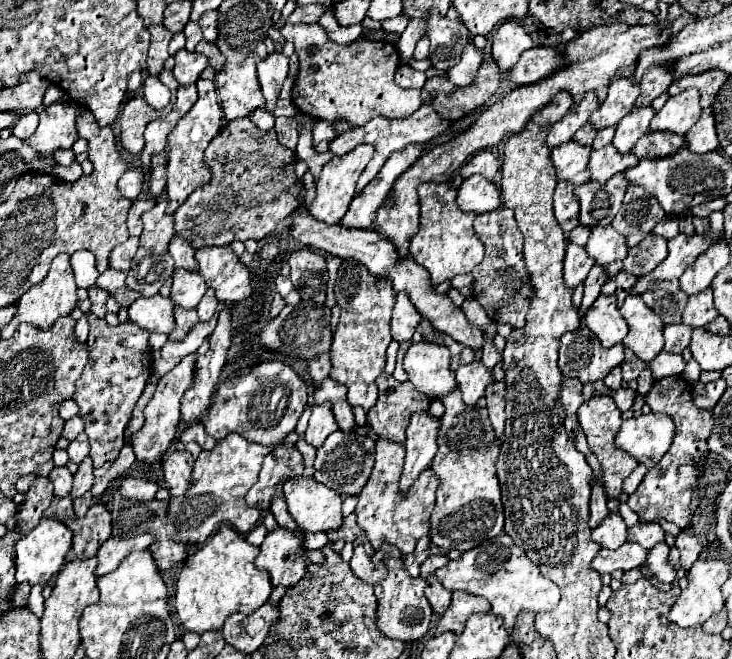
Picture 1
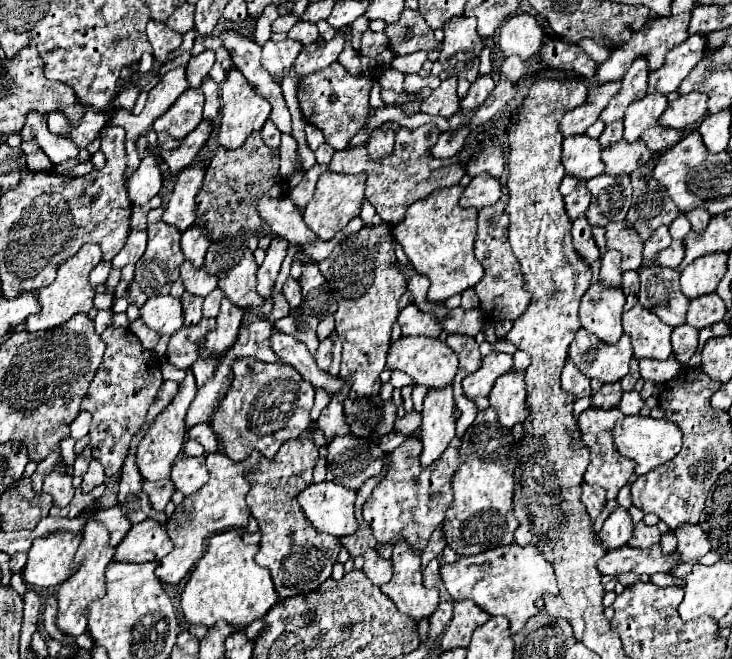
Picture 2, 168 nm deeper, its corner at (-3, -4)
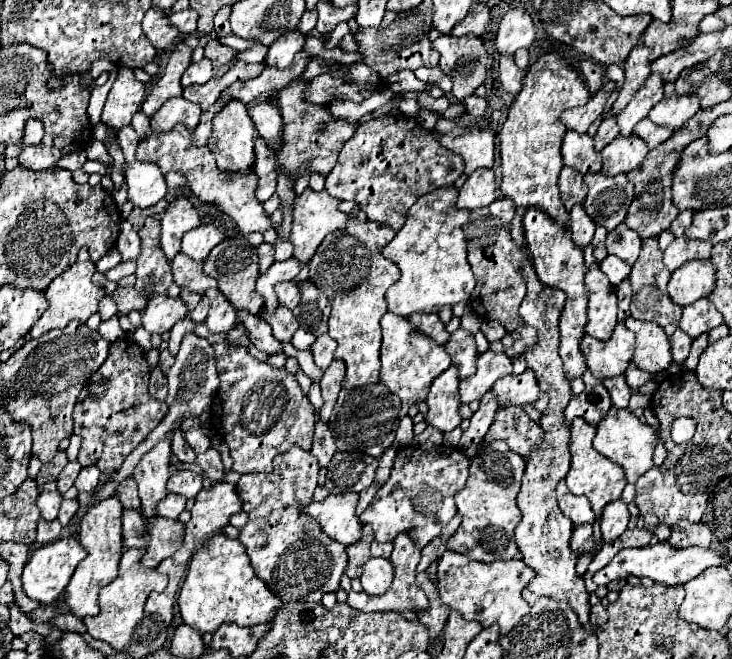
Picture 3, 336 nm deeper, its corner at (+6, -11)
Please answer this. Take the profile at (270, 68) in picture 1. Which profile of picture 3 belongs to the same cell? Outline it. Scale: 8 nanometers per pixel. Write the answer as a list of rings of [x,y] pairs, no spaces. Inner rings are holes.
[[[289,31],[289,35],[281,35],[281,39],[277,39],[267,55],[265,55],[265,63],[269,67],[289,67],[293,57],[303,49],[305,43],[305,35],[299,31]]]

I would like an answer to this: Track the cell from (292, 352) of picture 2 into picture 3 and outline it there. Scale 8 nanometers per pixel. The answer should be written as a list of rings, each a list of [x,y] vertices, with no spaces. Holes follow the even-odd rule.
[[[239,311],[239,313],[237,313],[237,323],[245,323],[245,327],[249,327],[251,343],[253,343],[259,351],[265,351],[267,355],[279,355],[279,353],[283,353],[281,341],[277,341],[277,339],[273,337],[269,323],[265,323],[263,319],[257,319],[257,317],[251,315],[249,311]]]

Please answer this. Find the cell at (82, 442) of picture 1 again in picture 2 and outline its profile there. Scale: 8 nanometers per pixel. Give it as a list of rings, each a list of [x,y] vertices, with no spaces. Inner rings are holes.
[[[86,448],[78,458],[76,458],[76,462],[74,462],[74,476],[84,476],[86,474],[86,470],[88,470],[88,464],[90,464],[90,460],[92,460],[92,454],[90,454],[90,448]]]

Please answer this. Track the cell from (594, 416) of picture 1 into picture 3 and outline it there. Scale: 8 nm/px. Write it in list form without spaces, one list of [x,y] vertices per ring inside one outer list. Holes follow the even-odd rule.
[[[581,417],[573,419],[573,423],[571,423],[571,443],[569,443],[571,469],[569,469],[567,477],[565,477],[565,481],[567,481],[567,487],[569,487],[569,491],[573,495],[585,495],[591,501],[591,509],[599,517],[607,503],[611,503],[615,499],[621,499],[621,491],[623,491],[627,481],[625,481],[623,469],[617,463],[605,459],[603,455],[599,455],[593,449],[591,439],[595,437],[595,431],[597,429],[593,425],[589,425],[585,419],[581,419]]]

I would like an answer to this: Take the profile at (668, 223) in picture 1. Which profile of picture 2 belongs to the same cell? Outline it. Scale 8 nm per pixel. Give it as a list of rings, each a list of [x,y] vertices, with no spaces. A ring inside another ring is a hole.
[[[660,226],[652,236],[650,240],[646,240],[646,246],[644,246],[644,260],[642,260],[642,266],[638,270],[640,274],[640,304],[654,312],[656,316],[660,316],[662,322],[666,322],[668,326],[676,328],[680,324],[686,322],[686,310],[688,310],[688,304],[690,304],[690,298],[686,298],[682,292],[680,292],[680,272],[674,270],[674,268],[662,268],[658,262],[654,262],[656,254],[664,248],[668,248],[672,242],[670,238],[670,232],[668,232],[668,226]]]

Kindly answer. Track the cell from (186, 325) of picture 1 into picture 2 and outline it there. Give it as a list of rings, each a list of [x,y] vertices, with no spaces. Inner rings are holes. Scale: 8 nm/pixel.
[[[184,292],[182,294],[182,306],[184,306],[184,326],[194,326],[202,318],[202,298]]]

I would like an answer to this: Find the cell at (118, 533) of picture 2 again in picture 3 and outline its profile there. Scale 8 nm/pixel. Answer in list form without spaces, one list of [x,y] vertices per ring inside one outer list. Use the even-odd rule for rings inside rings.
[[[125,509],[123,517],[121,517],[121,533],[123,533],[123,549],[129,547],[137,547],[143,549],[145,547],[145,539],[143,539],[143,531],[145,531],[145,521],[137,511]]]

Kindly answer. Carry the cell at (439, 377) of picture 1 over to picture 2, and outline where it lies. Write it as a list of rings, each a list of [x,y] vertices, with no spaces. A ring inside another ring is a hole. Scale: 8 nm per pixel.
[[[414,336],[414,338],[400,338],[392,342],[386,358],[388,370],[402,370],[408,376],[416,380],[416,384],[422,384],[426,388],[444,388],[454,380],[454,374],[458,370],[458,356],[456,352],[442,342],[440,338],[428,338],[428,336]]]

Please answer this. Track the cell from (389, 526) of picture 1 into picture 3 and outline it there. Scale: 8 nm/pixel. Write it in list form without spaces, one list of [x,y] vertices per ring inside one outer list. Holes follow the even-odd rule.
[[[441,445],[433,451],[403,447],[397,451],[389,481],[375,493],[359,519],[373,527],[375,541],[393,541],[399,533],[405,533],[423,549],[457,513],[453,495],[465,485],[467,475],[469,459],[457,447]]]

